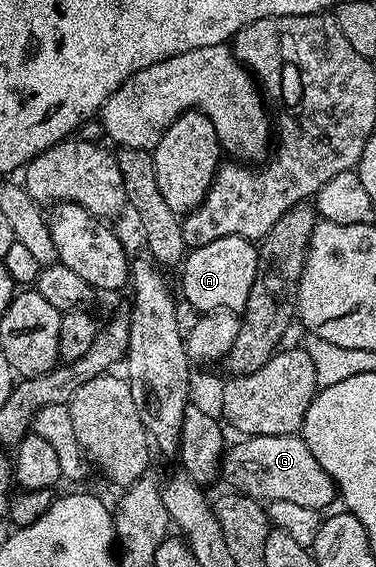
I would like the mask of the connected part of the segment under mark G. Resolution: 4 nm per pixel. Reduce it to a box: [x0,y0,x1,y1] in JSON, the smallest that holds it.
[220,434,338,511]

